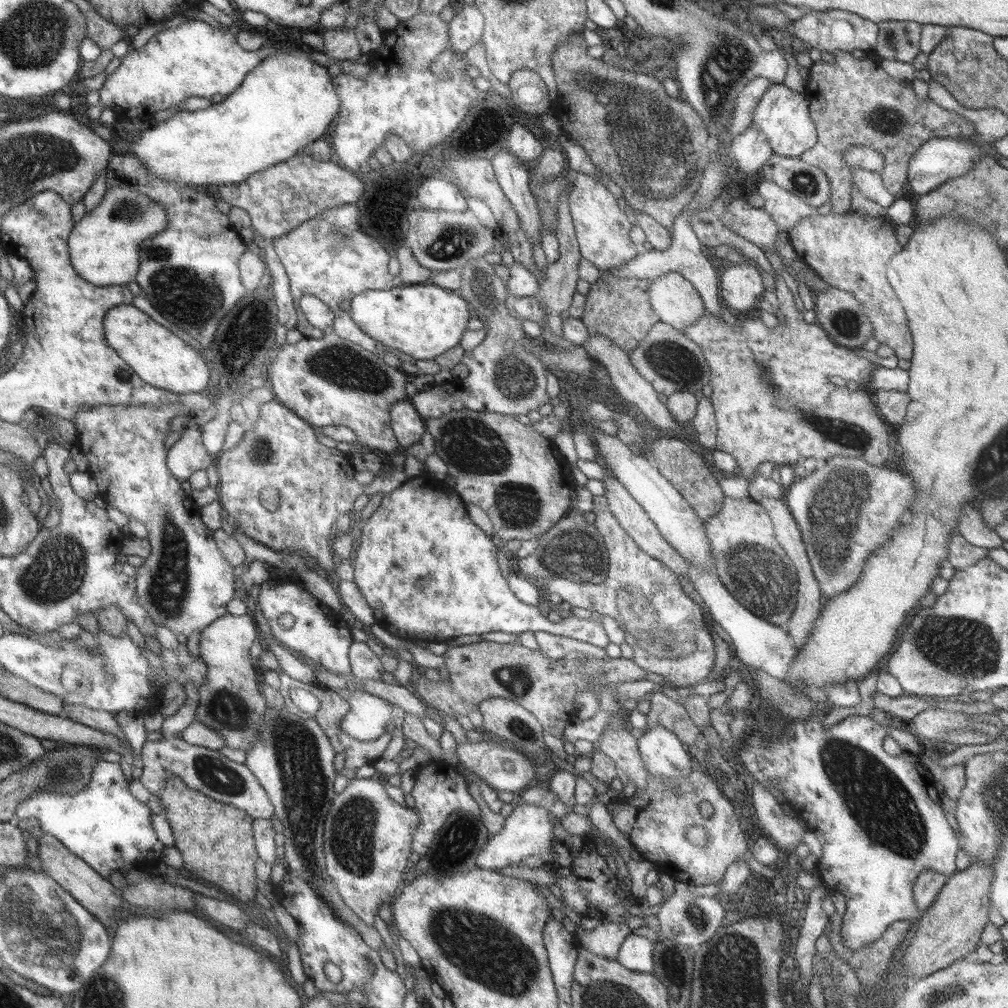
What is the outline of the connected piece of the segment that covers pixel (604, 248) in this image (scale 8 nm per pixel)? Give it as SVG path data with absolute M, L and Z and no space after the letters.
M573 173L573 176L574 191L571 195L571 209L581 258L589 260L601 271L633 259L640 247L637 247L628 235L632 224L622 212L622 208L618 206L618 191L602 183L599 175Z

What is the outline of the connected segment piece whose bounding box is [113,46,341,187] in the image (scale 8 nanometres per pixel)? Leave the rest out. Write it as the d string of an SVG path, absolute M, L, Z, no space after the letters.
M300 46L280 49L246 76L244 83L232 95L204 110L180 111L172 118L149 127L130 139L113 138L117 152L135 156L155 179L187 184L190 187L238 184L255 172L265 171L274 164L292 159L306 144L328 132L336 114L341 112L341 97L330 72L314 62Z

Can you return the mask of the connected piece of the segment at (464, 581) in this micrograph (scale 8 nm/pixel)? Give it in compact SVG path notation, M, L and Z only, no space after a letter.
M420 477L408 478L397 490L384 496L382 503L362 527L356 537L360 546L356 558L352 561L354 582L367 603L372 607L376 623L384 627L393 636L413 642L429 640L444 643L446 640L470 634L487 632L505 632L519 635L523 632L542 631L558 636L568 636L582 640L594 646L605 648L609 643L605 628L592 618L581 619L573 614L568 617L554 617L547 607L536 607L518 600L506 584L498 562L496 562L496 544L484 530L476 526L458 494L444 484L434 486L430 478L418 486Z

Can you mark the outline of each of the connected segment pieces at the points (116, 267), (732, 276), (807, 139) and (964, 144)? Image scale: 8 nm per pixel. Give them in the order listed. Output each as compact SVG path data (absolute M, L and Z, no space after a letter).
M125 182L107 188L98 208L86 212L69 236L69 255L73 267L90 284L126 285L140 271L141 244L157 232L165 231L169 219L161 204Z
M747 262L729 266L719 276L719 298L737 315L754 308L765 290L761 274Z
M774 84L767 89L756 105L752 125L766 135L776 154L786 158L800 157L818 140L816 125L810 118L809 99L804 92L792 90L784 84Z
M936 137L927 140L910 159L907 175L908 182L916 194L927 197L928 193L943 185L947 180L964 176L975 166L975 162L983 156L992 157L984 152L977 143L961 140L957 137Z

